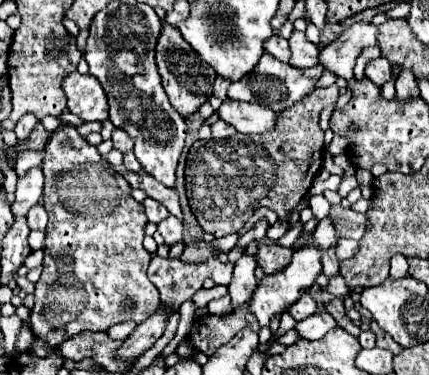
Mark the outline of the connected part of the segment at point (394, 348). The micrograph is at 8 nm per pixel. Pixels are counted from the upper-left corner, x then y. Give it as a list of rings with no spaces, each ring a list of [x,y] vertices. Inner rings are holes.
[[[371,320],[371,332],[375,334],[375,344],[377,344],[379,348],[387,348],[387,350],[391,350],[393,354],[399,354],[399,352],[401,352],[401,346],[397,346],[397,342],[395,342],[387,332],[383,332],[383,330],[377,326],[375,320]]]

